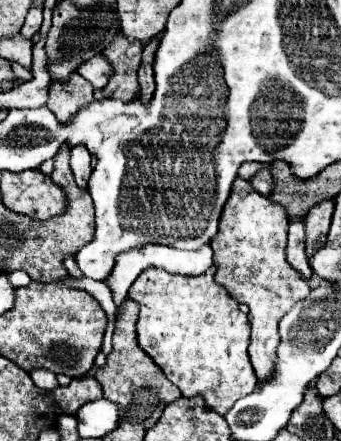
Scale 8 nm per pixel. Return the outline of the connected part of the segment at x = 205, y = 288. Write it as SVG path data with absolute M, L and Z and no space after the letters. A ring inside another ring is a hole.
M211 266L205 274L197 278L171 274L161 268L149 268L141 272L139 278L133 282L133 286L129 288L129 298L139 304L139 346L153 358L153 362L181 390L183 396L203 396L211 410L215 410L217 414L227 414L239 398L255 390L257 376L247 354L251 330L249 318L239 310L237 302L229 296L229 292L215 282L213 274L215 266Z

